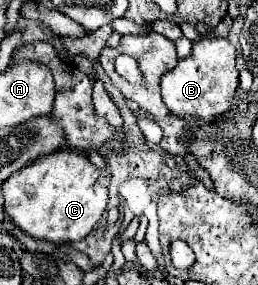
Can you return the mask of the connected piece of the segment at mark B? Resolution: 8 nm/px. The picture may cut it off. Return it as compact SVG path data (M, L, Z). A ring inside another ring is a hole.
M202 38L194 42L190 56L178 60L178 64L162 76L162 98L170 112L176 116L190 114L204 122L214 122L232 108L236 88L236 48L226 38Z

